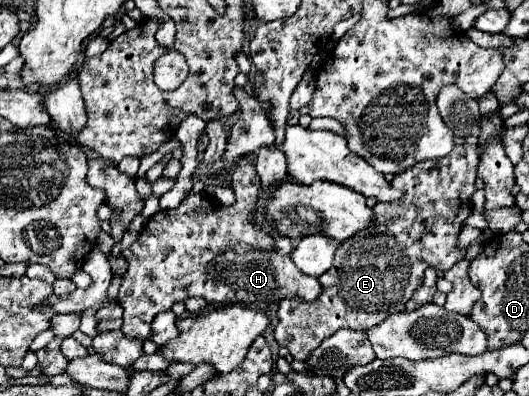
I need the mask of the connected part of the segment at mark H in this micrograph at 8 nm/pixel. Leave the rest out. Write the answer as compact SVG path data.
M242 163L218 175L220 183L234 191L234 205L226 207L206 191L190 195L176 209L152 215L140 229L138 239L122 251L128 269L118 299L124 307L122 331L126 337L148 339L150 321L188 297L204 297L212 307L242 303L262 311L264 301L276 303L296 297L312 303L322 295L320 281L302 275L288 255L276 251L276 235L256 223L260 215L260 181L254 165Z

